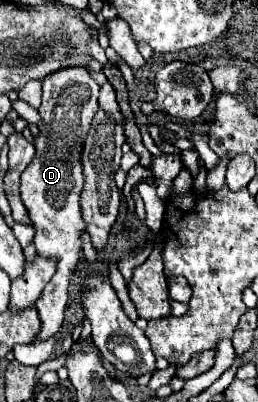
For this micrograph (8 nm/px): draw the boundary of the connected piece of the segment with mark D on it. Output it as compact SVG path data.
M68 66L68 68L52 72L52 76L46 76L42 80L42 104L38 108L38 112L42 114L42 122L38 126L40 134L34 138L34 146L36 146L38 156L22 172L22 186L20 186L22 200L26 202L28 208L32 208L32 222L34 222L34 230L36 230L34 246L36 246L38 256L58 260L56 274L46 284L38 302L36 302L36 310L40 314L42 324L44 324L44 328L40 330L40 340L46 340L52 334L56 334L60 330L62 322L64 322L64 310L68 306L68 284L70 284L70 276L74 274L74 268L78 264L78 252L82 248L80 232L86 226L84 226L84 220L80 216L80 202L78 202L80 200L80 188L82 188L82 182L84 182L82 168L80 168L80 146L82 146L84 136L90 128L92 116L98 108L98 92L100 92L100 86L90 76L88 66Z

